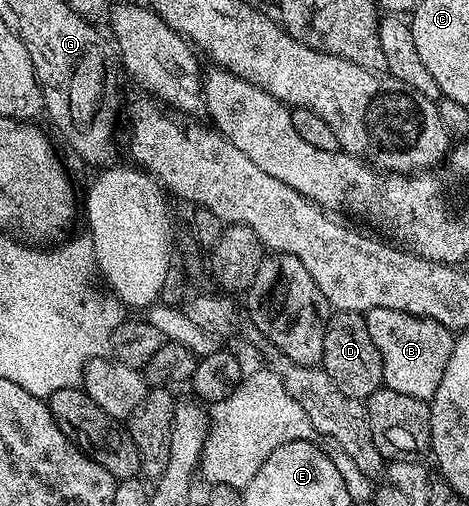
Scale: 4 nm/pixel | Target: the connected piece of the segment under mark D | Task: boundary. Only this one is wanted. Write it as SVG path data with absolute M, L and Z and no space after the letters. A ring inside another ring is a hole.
M353 310L332 313L325 332L321 369L329 376L329 380L333 380L333 384L337 384L337 388L341 388L341 392L345 392L345 396L365 400L381 389L381 352L377 352L377 344L373 344L373 336L369 336L369 324L362 313Z

